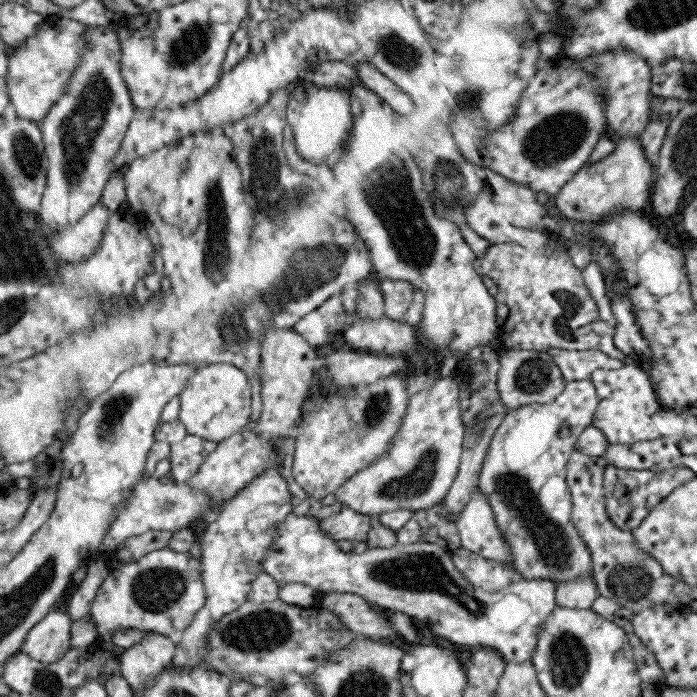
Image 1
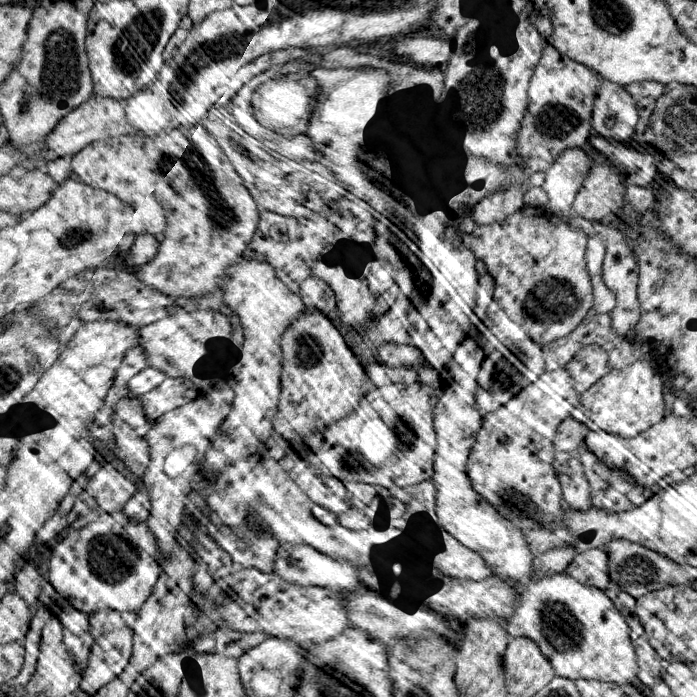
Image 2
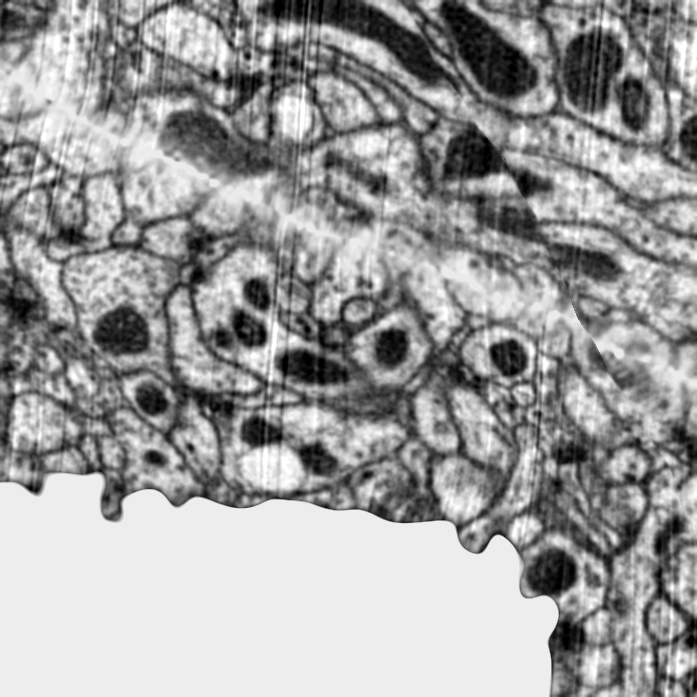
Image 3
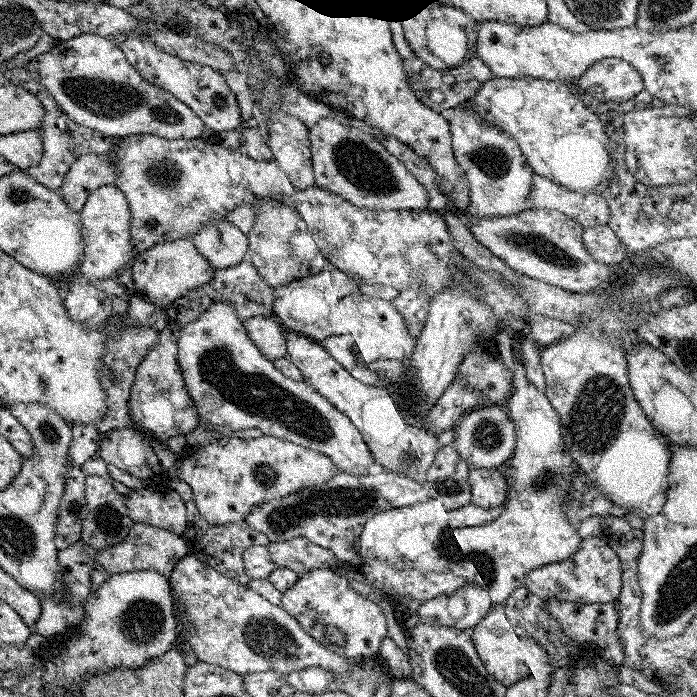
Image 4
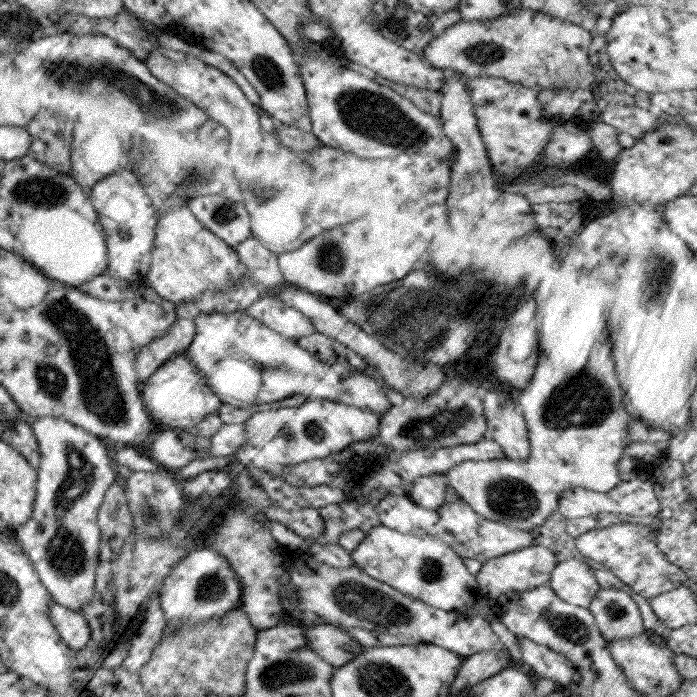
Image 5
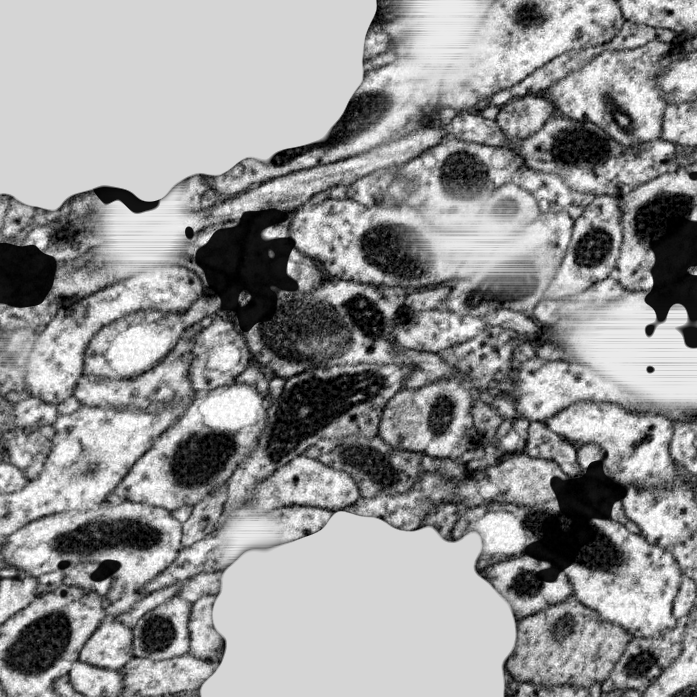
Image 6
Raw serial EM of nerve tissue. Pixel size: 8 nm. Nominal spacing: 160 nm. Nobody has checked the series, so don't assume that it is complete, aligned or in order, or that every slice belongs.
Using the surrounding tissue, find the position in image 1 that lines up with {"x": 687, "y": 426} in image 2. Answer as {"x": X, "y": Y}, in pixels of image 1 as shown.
{"x": 679, "y": 419}

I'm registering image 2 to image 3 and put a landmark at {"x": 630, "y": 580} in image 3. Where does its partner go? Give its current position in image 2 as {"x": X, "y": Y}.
{"x": 37, "y": 578}

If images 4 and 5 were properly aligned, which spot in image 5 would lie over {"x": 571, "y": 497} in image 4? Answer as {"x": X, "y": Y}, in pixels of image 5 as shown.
{"x": 601, "y": 427}

